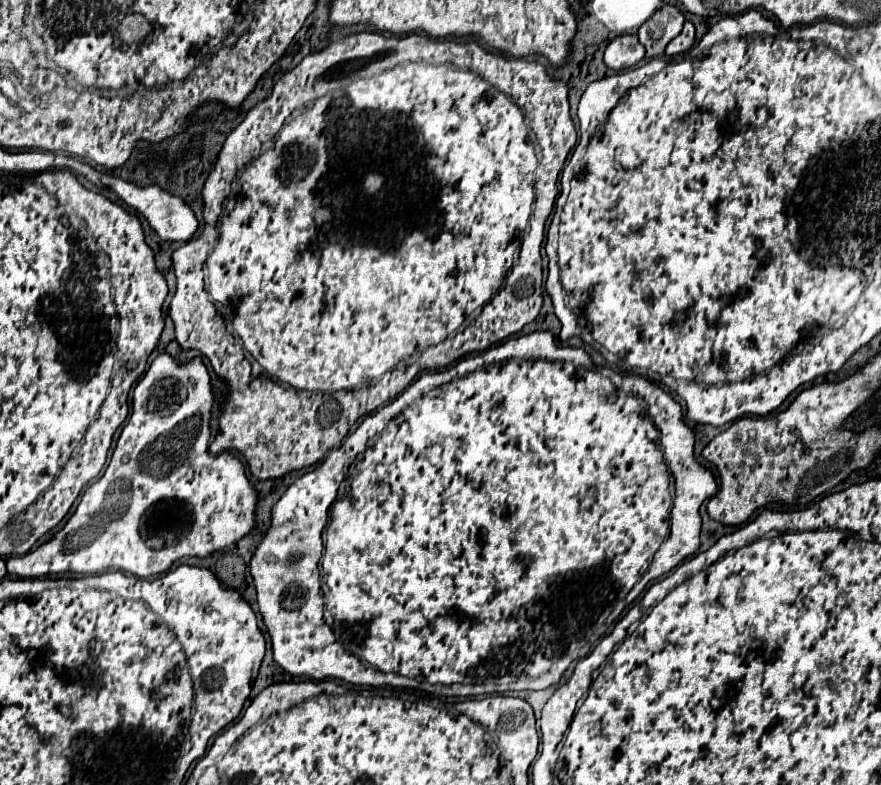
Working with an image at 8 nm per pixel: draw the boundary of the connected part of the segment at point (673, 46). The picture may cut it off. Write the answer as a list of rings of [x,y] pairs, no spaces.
[[[685,22],[683,30],[679,36],[675,36],[667,48],[665,48],[665,54],[667,56],[673,56],[673,54],[681,54],[681,52],[687,52],[691,46],[695,44],[695,26],[691,22]]]

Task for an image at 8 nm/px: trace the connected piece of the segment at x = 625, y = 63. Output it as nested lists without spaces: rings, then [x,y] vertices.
[[[617,36],[605,50],[605,64],[619,72],[625,68],[635,66],[639,60],[643,60],[645,56],[645,48],[641,46],[641,42],[637,40],[637,36]]]

